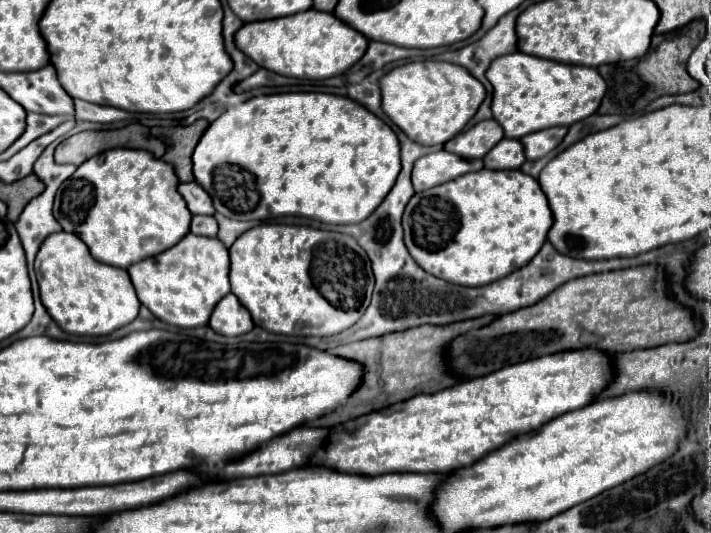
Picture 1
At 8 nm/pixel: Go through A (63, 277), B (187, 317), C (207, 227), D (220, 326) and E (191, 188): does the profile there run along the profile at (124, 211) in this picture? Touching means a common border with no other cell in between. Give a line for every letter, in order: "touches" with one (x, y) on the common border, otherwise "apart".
A: touches (91, 252)
B: touches (159, 253)
C: touches (190, 223)
D: apart
E: touches (184, 200)

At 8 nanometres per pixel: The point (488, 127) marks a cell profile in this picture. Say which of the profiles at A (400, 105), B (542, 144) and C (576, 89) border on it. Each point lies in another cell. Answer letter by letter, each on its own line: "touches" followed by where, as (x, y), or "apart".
A: touches (451, 138)
B: apart
C: touches (500, 126)

